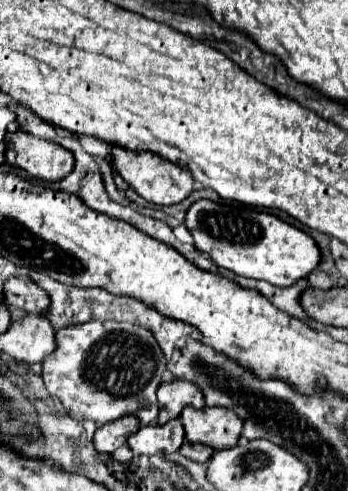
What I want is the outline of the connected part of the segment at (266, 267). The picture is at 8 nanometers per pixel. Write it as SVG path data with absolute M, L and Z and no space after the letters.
M197 200L189 210L187 210L187 216L185 216L185 226L187 230L193 234L195 238L195 246L209 254L211 260L225 268L225 270L231 270L235 272L237 276L245 276L245 278L255 278L255 280L267 280L269 284L273 286L279 286L279 288L287 288L291 284L295 284L297 280L301 278L307 278L319 264L321 260L321 252L319 252L319 246L317 242L305 234L303 230L279 220L277 216L273 214L267 214L267 212L259 212L259 210L253 210L249 206L243 206L243 204L237 204L237 202L227 202L227 204L221 204L221 202L211 202L211 200Z

